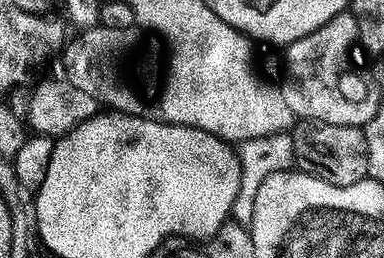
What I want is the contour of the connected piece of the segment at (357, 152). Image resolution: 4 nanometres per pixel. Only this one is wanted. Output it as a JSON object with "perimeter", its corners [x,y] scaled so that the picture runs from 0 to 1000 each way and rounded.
{"perimeter":[[[779,465],[763,488],[766,640],[805,686],[844,694],[867,717],[914,717],[956,698],[958,554],[930,484],[878,484],[841,469]]]}

